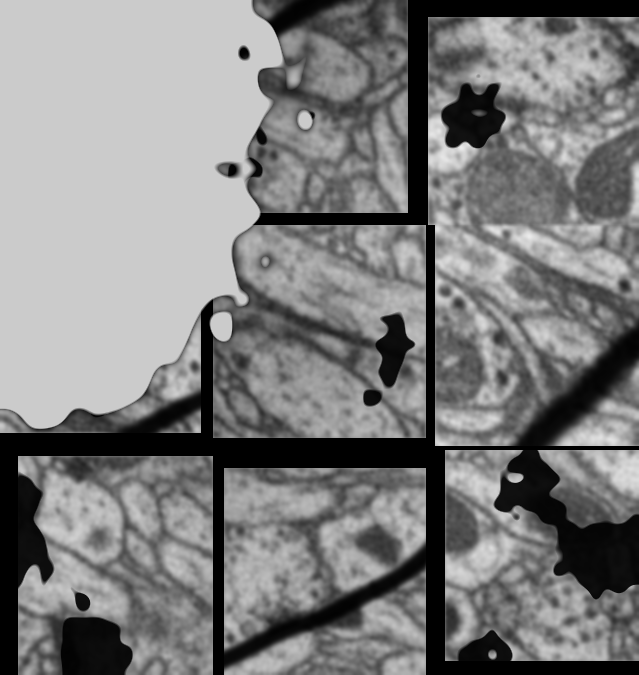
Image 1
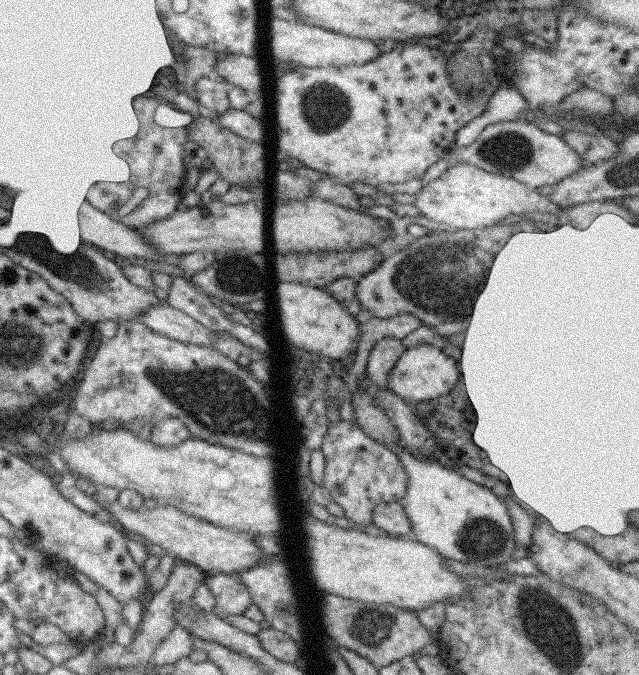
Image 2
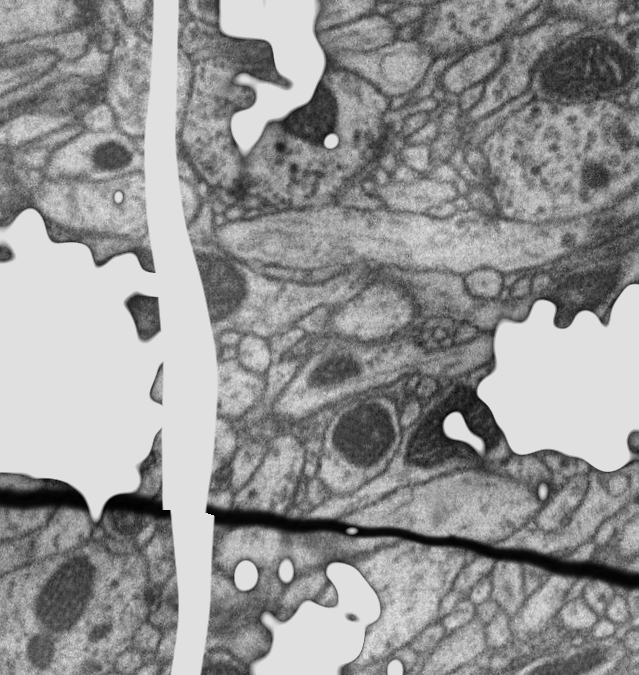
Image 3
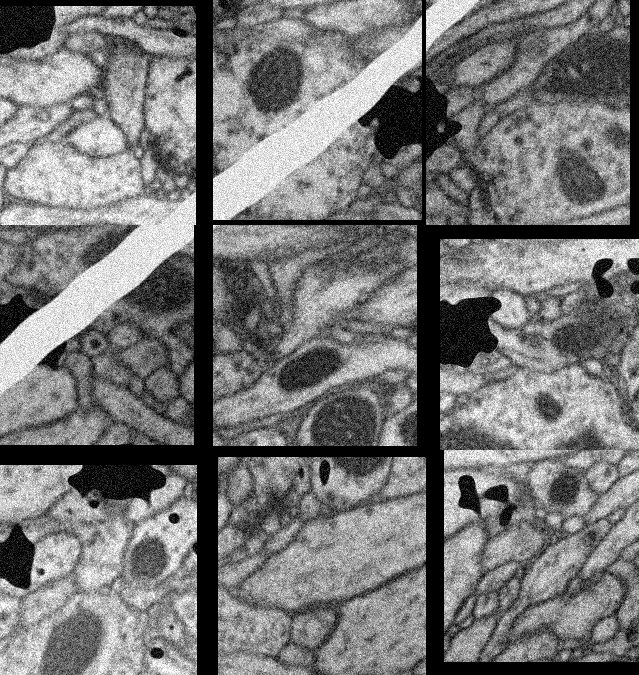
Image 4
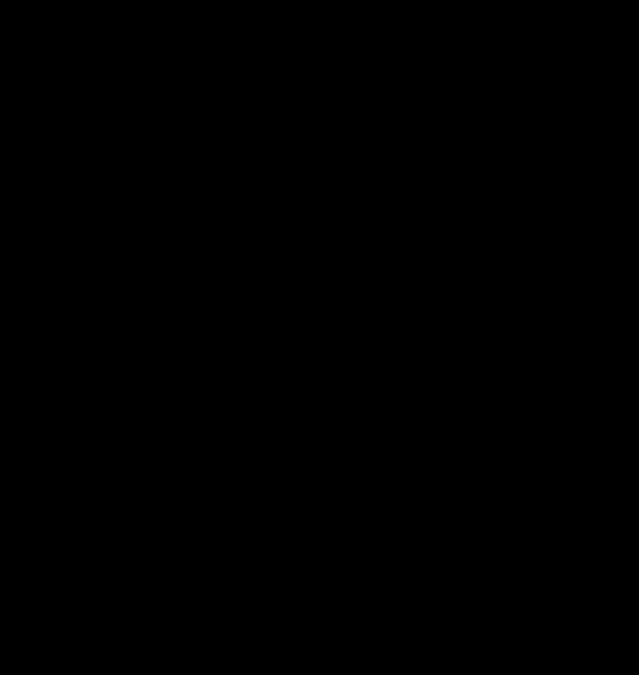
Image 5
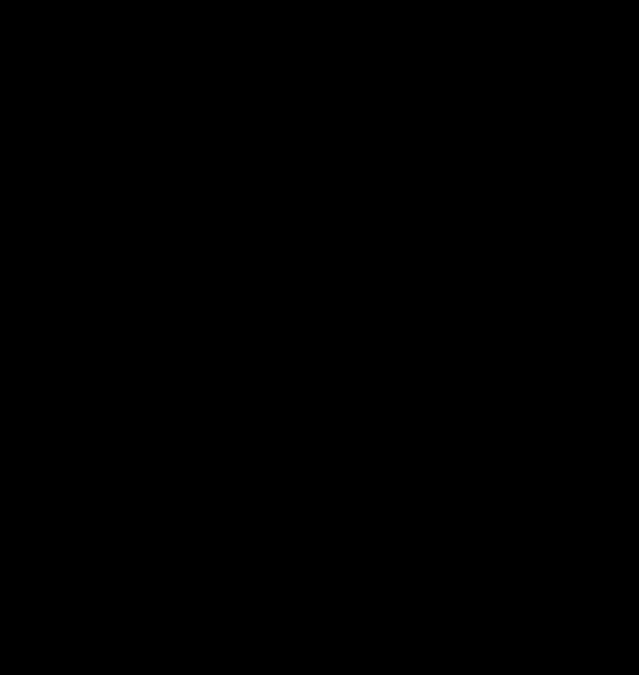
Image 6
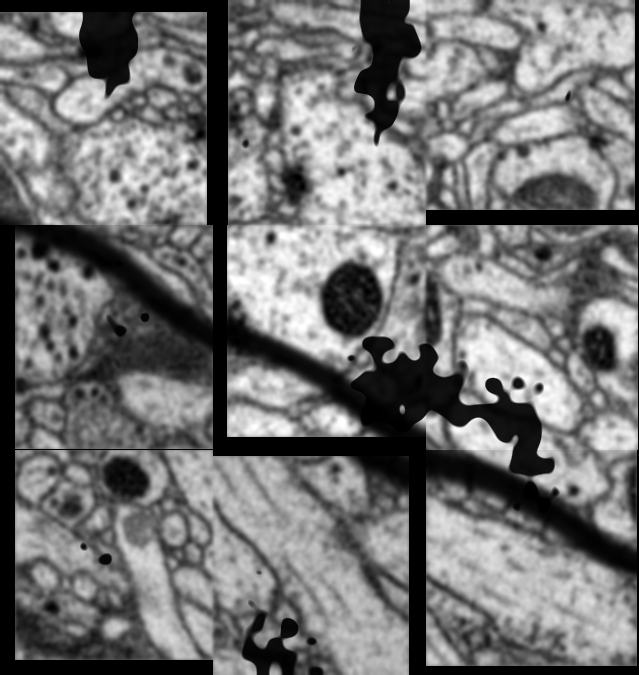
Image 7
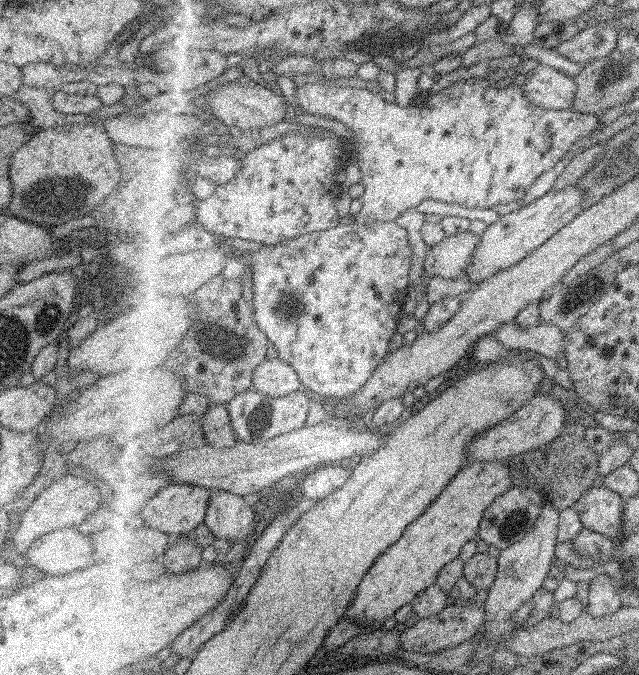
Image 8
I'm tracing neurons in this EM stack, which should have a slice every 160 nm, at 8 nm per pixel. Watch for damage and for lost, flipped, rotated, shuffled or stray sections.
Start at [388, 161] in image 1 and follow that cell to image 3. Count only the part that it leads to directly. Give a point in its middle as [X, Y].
[254, 354]

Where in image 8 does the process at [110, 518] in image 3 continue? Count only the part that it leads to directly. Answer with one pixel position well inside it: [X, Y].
[179, 508]

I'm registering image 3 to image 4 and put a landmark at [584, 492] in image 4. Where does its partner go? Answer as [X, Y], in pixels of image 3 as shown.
[565, 502]

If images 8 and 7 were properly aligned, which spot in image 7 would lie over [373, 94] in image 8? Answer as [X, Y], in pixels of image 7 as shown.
[267, 102]

